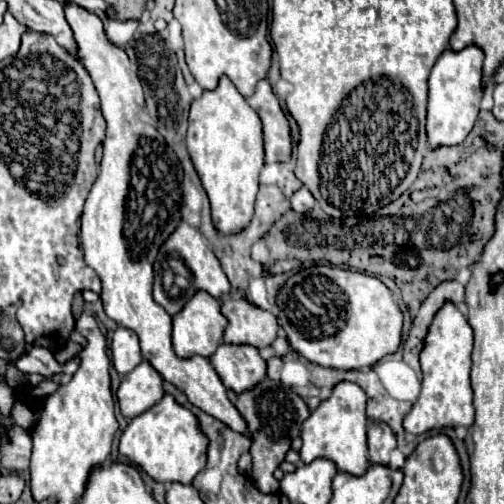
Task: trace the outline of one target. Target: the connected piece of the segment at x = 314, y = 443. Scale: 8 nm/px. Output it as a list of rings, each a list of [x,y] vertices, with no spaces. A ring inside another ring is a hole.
[[[340,381],[334,385],[332,395],[324,399],[316,411],[304,421],[302,427],[302,463],[310,463],[316,457],[326,457],[336,463],[340,471],[362,475],[368,469],[368,445],[366,445],[366,395],[364,389],[352,381]]]

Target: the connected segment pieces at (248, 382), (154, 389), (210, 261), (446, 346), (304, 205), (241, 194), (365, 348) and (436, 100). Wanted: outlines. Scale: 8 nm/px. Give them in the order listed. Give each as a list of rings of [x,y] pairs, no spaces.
[[[222,343],[210,363],[222,383],[236,393],[252,389],[266,377],[266,361],[260,357],[258,347]]]
[[[142,361],[134,371],[130,371],[122,379],[116,391],[122,415],[126,419],[132,419],[156,405],[166,393],[162,383],[162,375],[148,361]]]
[[[180,221],[176,231],[166,239],[164,249],[176,251],[192,271],[191,287],[183,295],[186,295],[188,291],[192,291],[193,295],[197,291],[203,290],[208,291],[212,297],[220,299],[222,295],[226,295],[230,291],[228,277],[222,271],[218,257],[208,247],[204,235],[196,227],[188,225],[186,221]]]
[[[446,301],[434,315],[424,337],[424,347],[420,353],[420,365],[424,373],[422,393],[418,401],[412,405],[412,411],[404,417],[404,429],[408,433],[418,435],[436,427],[472,425],[474,407],[470,385],[470,367],[472,367],[470,353],[472,353],[472,327],[460,313],[460,309],[452,301]]]
[[[300,187],[292,197],[290,197],[290,203],[292,203],[292,209],[296,211],[296,213],[306,213],[306,211],[310,211],[312,207],[314,207],[314,197],[312,197],[312,193],[306,189],[306,187]]]
[[[226,75],[220,77],[216,89],[204,91],[198,99],[192,101],[186,149],[208,193],[216,229],[224,235],[240,231],[250,223],[254,213],[258,173],[264,165],[264,141],[260,117]]]
[[[314,265],[310,269],[302,269],[300,273],[292,275],[282,291],[278,293],[278,321],[288,335],[288,343],[296,349],[302,357],[322,367],[334,369],[360,369],[374,365],[384,355],[396,353],[402,341],[402,311],[392,299],[390,289],[372,275],[328,267],[328,265]]]
[[[468,45],[462,51],[446,49],[434,63],[428,79],[428,139],[432,147],[458,145],[472,131],[480,111],[484,51],[478,45]]]

